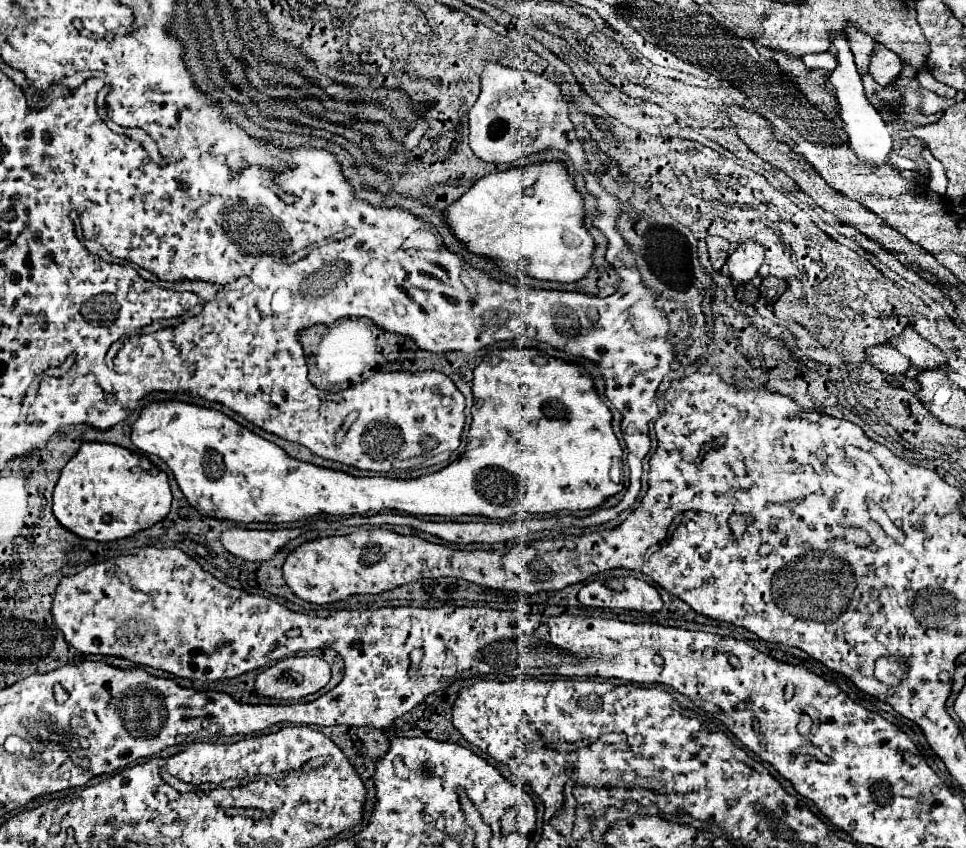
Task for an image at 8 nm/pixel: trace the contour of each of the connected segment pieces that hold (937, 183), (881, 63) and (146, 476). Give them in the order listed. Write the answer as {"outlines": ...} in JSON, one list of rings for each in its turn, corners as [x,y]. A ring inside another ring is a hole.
{"outlines":[[[[924,147],[924,151],[922,151],[922,157],[926,159],[926,163],[928,163],[930,171],[932,171],[930,181],[928,181],[928,187],[934,189],[938,195],[944,195],[944,193],[946,193],[946,187],[948,187],[948,177],[946,177],[946,173],[944,173],[944,167],[940,165],[938,159],[932,157],[932,153],[930,153],[926,147]]],[[[878,45],[878,53],[874,53],[874,61],[870,61],[870,75],[882,87],[890,87],[902,71],[902,61],[896,53],[888,51],[884,45]]],[[[82,443],[78,453],[66,463],[54,489],[54,517],[62,527],[76,533],[82,539],[92,541],[116,541],[130,537],[142,529],[162,521],[170,511],[170,485],[164,471],[154,467],[146,457],[136,455],[124,447],[110,443]]]]}

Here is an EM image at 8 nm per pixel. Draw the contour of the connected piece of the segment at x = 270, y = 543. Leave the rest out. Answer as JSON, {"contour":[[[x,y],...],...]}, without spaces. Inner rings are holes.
{"contour":[[[232,527],[222,533],[222,545],[244,561],[270,561],[288,541],[302,535],[302,529],[258,531]]]}

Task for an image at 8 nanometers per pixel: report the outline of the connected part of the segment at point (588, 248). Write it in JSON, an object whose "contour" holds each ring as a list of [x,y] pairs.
{"contour":[[[538,163],[486,175],[442,215],[470,253],[490,259],[504,275],[574,283],[592,267],[594,239],[584,227],[582,197],[562,163]]]}

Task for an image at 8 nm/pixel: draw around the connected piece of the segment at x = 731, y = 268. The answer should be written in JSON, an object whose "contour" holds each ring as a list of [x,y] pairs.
{"contour":[[[744,241],[740,243],[726,261],[726,271],[732,277],[734,283],[744,285],[750,283],[764,261],[764,249],[756,241]]]}

